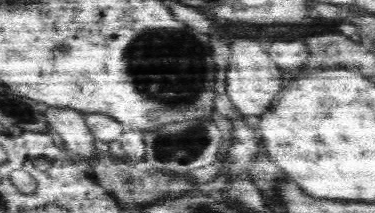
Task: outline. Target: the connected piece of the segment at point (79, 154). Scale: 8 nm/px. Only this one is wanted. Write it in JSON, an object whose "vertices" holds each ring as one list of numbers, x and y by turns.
{"vertices":[[49,105,45,109,47,119,51,121,53,129,61,133,65,143,65,148,71,151,71,154,77,158,88,160,89,149,93,146,94,135,85,120,85,113,73,107,57,107]]}

